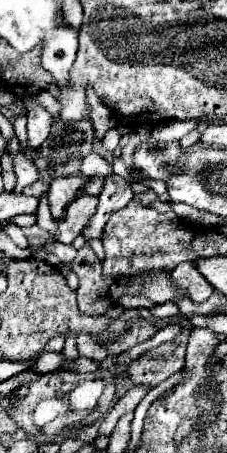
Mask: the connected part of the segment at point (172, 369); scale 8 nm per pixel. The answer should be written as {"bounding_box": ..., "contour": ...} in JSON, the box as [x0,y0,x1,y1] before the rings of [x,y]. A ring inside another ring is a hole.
{"bounding_box":[128,326,190,388],"contour":[[[182,326],[180,334],[172,340],[176,344],[174,354],[170,356],[160,356],[160,358],[150,358],[150,356],[140,356],[128,366],[128,378],[134,384],[146,384],[150,388],[158,386],[172,374],[182,370],[184,362],[184,342],[188,342],[190,332]]]}

